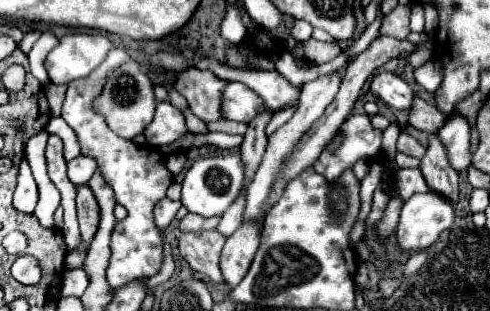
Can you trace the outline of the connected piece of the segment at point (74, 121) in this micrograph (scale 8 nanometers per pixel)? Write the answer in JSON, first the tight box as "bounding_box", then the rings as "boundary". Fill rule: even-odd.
{"bounding_box":[61,49,173,287],"boundary":[[[111,49],[107,59],[99,69],[95,69],[89,77],[71,81],[67,85],[61,117],[67,121],[67,125],[77,133],[81,143],[81,153],[89,153],[97,161],[97,169],[103,175],[103,179],[109,183],[109,187],[115,193],[115,199],[119,205],[127,209],[127,217],[115,225],[113,239],[111,239],[111,259],[119,259],[119,265],[109,267],[109,285],[121,287],[125,281],[133,281],[139,277],[151,277],[159,271],[163,261],[163,247],[161,247],[161,235],[159,229],[153,223],[153,207],[165,197],[165,191],[173,183],[173,173],[167,169],[167,159],[153,147],[141,147],[135,145],[119,135],[115,135],[107,123],[103,123],[101,115],[95,115],[91,111],[91,95],[99,91],[99,83],[103,83],[103,75],[107,71],[119,67],[119,63],[125,63],[129,57],[123,49]]]}

